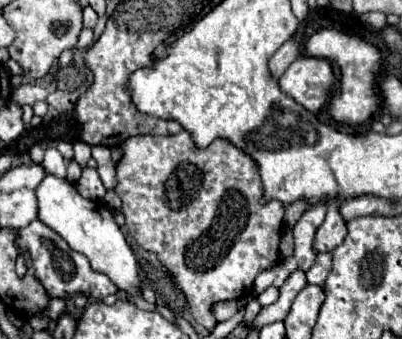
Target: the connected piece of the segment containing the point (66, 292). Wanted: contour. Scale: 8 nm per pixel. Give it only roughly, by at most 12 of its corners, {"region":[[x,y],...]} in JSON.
{"region":[[41,220],[21,228],[51,298],[121,290]]}

